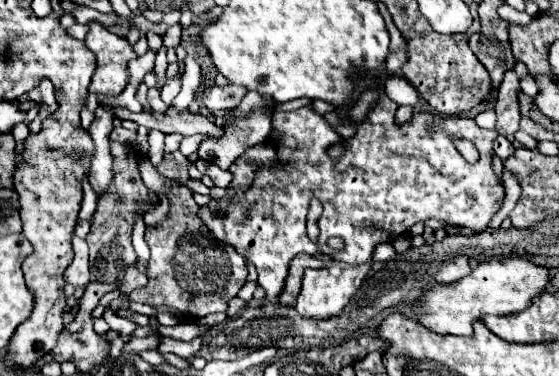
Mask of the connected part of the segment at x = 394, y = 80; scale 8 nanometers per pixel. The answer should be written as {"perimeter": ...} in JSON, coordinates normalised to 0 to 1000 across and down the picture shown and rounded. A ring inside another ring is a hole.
{"perimeter":[[[696,202],[689,218],[689,245],[714,282],[750,282],[753,277],[750,245],[717,202]]]}

